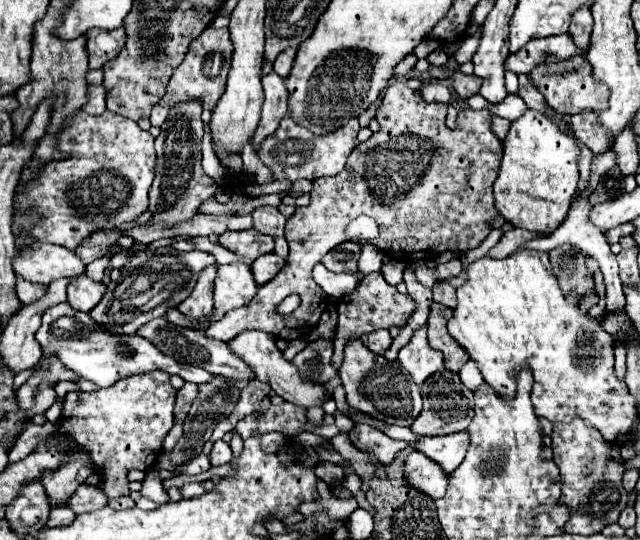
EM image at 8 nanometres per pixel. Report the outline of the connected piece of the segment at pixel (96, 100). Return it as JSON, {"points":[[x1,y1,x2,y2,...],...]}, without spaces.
{"points":[[89,85,89,101,83,111,91,115,99,115,105,111,105,87,103,85]]}

